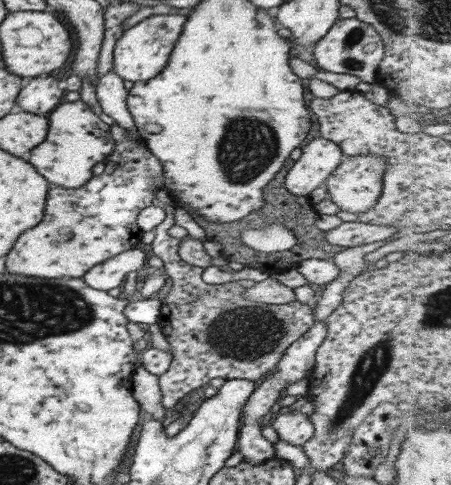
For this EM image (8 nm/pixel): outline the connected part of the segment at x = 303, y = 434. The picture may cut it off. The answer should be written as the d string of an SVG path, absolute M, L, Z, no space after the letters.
M298 411L277 414L269 423L277 433L278 440L298 447L302 446L314 431L308 416Z

